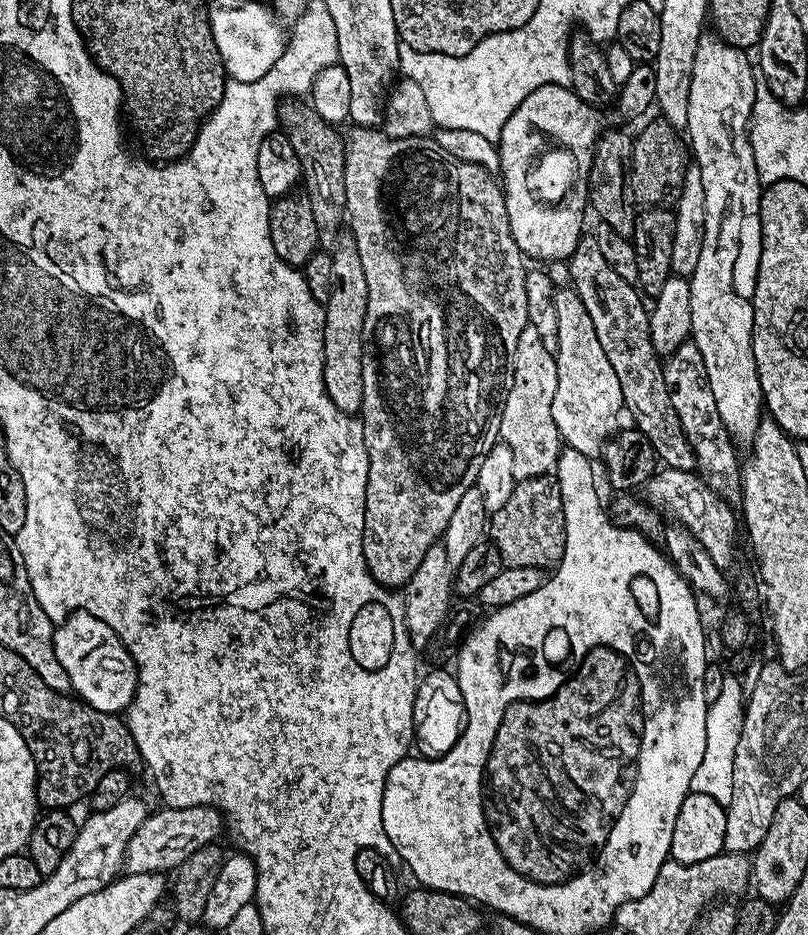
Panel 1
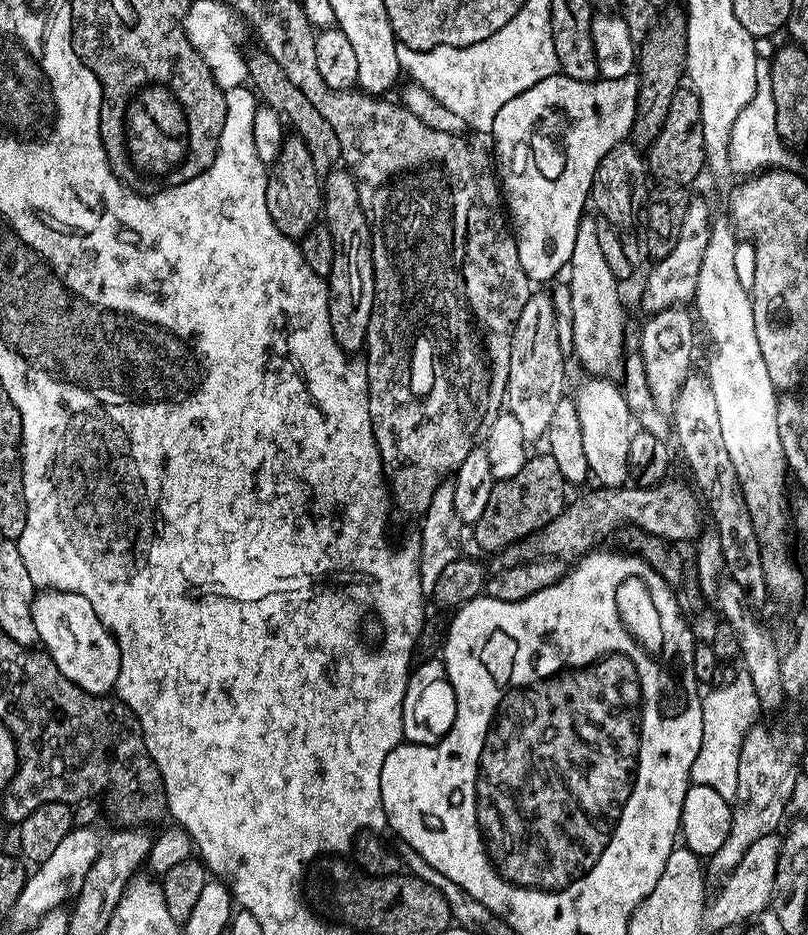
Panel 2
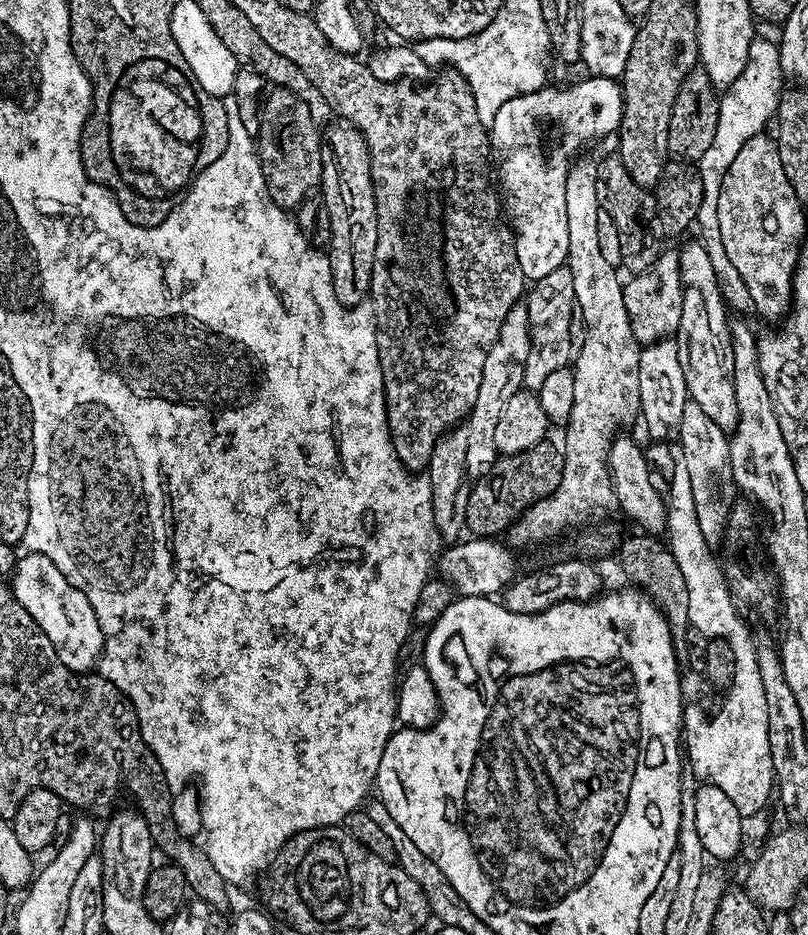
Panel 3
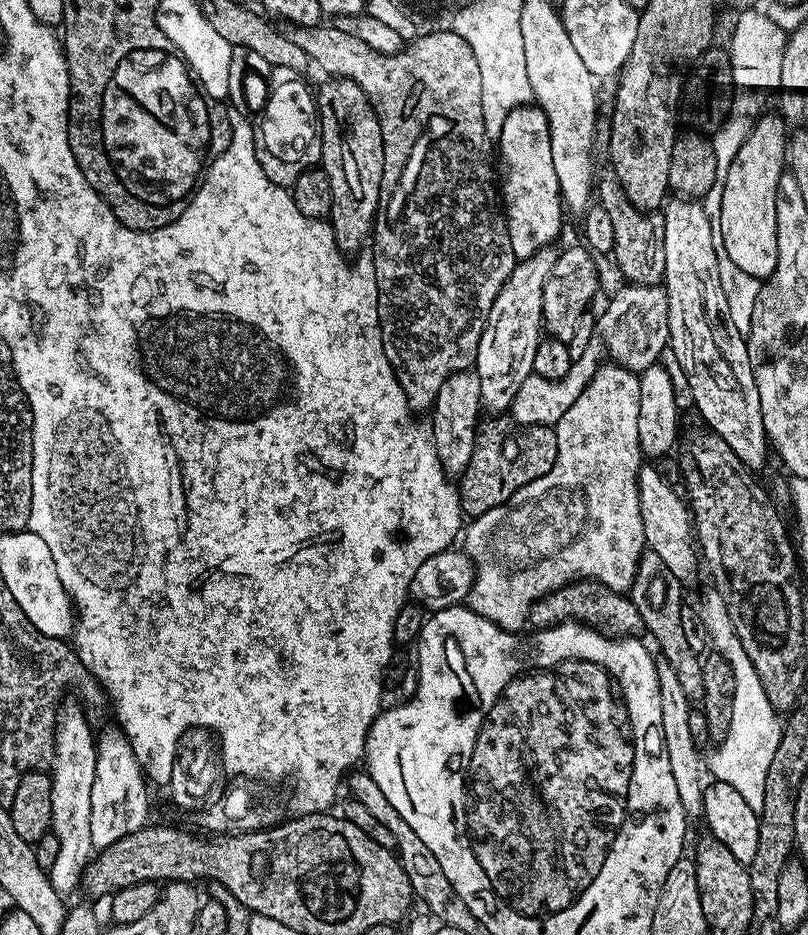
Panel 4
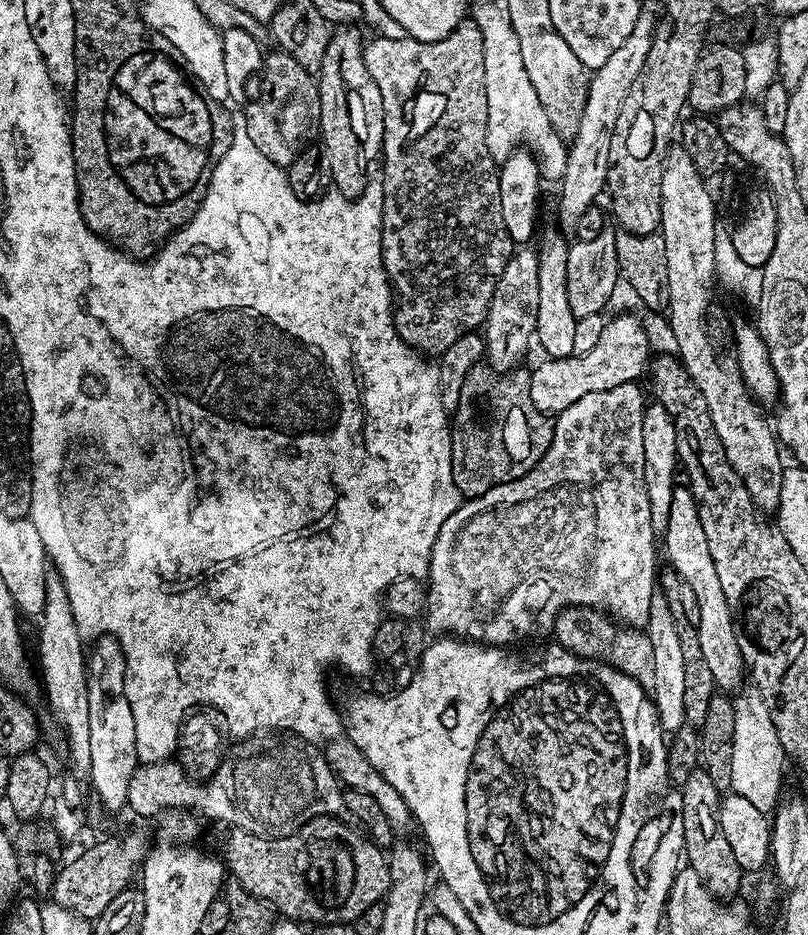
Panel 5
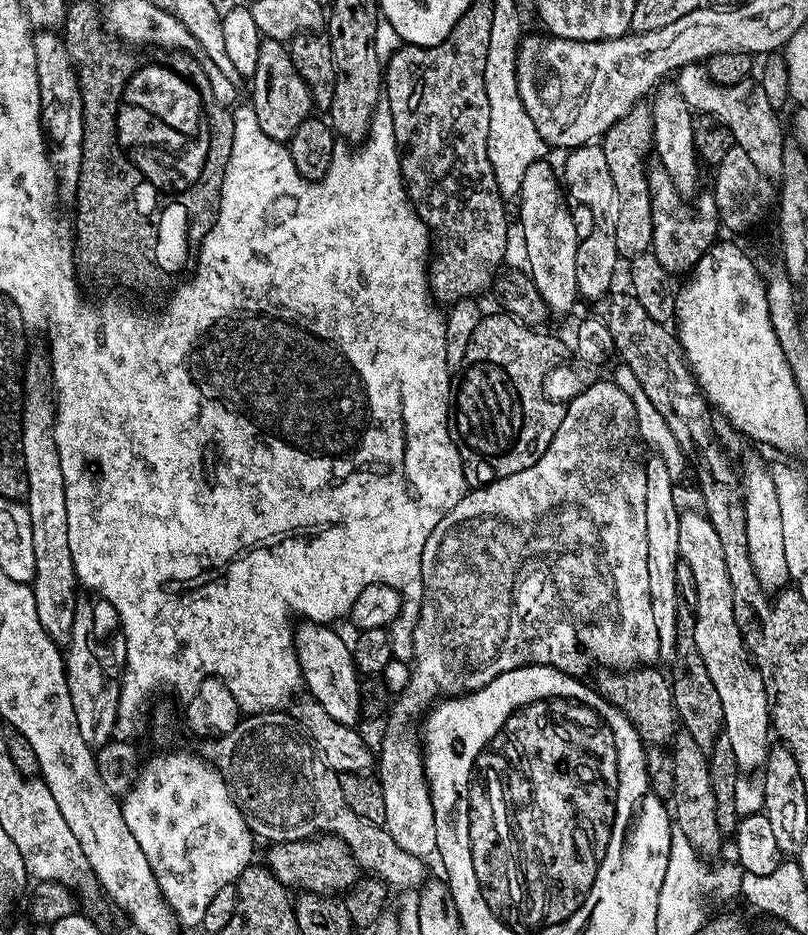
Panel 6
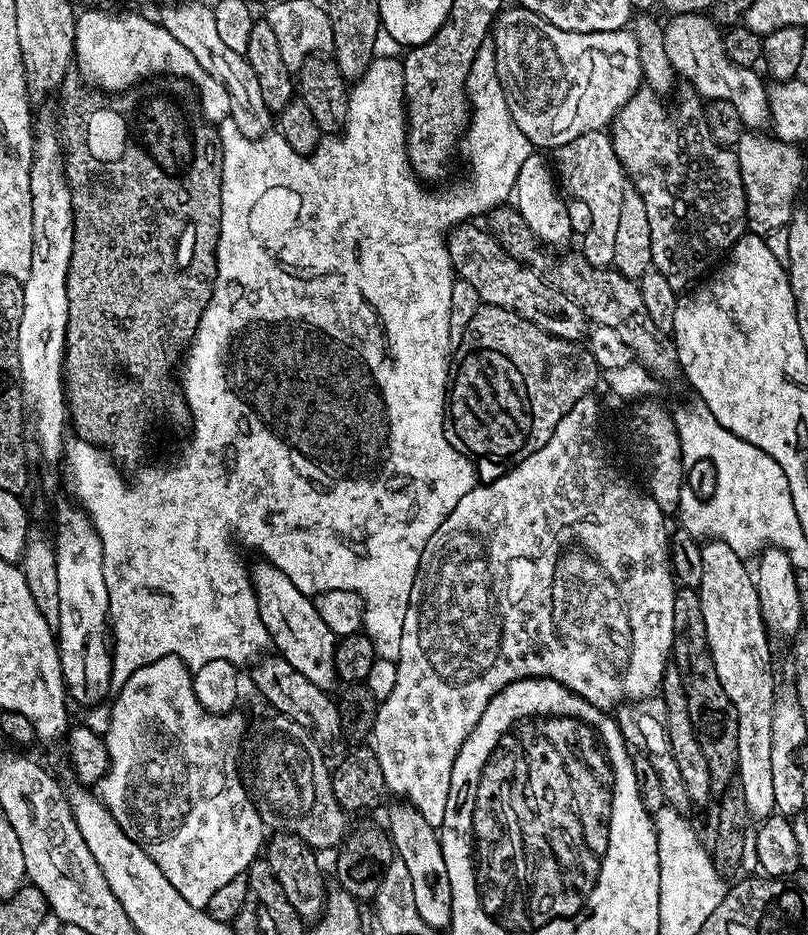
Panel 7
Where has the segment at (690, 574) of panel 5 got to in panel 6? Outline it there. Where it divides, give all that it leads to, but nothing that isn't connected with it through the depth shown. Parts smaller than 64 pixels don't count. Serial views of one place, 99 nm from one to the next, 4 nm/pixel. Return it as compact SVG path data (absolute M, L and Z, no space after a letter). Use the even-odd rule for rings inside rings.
M703 511L680 512L678 550L680 560L685 565L688 563L692 571L692 584L696 587L694 642L698 642L698 654L702 654L706 670L710 670L710 679L714 681L714 686L718 686L718 698L722 698L723 735L730 738L730 747L734 749L734 758L741 773L752 774L755 768L763 769L768 761L770 721L766 686L744 647L744 639L734 618L734 590L730 588L730 574L726 574L726 558L722 556L718 530L714 530Z

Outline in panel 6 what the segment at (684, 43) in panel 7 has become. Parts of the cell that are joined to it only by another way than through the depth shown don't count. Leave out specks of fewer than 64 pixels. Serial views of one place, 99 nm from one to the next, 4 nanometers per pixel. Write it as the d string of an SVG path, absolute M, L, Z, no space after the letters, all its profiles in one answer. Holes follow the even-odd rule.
M703 63L687 64L678 73L678 87L682 98L691 106L693 113L705 112L718 118L730 130L735 147L750 154L750 162L762 175L779 178L782 174L782 150L786 143L786 128L780 125L778 110L766 98L766 90L752 78L737 84L719 84L708 73Z

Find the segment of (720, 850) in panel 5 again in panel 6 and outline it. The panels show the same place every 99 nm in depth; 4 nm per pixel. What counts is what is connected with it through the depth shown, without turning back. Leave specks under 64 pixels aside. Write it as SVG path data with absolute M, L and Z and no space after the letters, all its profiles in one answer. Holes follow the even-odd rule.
M680 730L675 733L670 751L674 760L674 824L679 832L690 838L690 846L705 858L712 858L720 848L722 833L718 826L718 806L714 798L714 786L710 786L710 766L708 752L690 738L690 734Z

